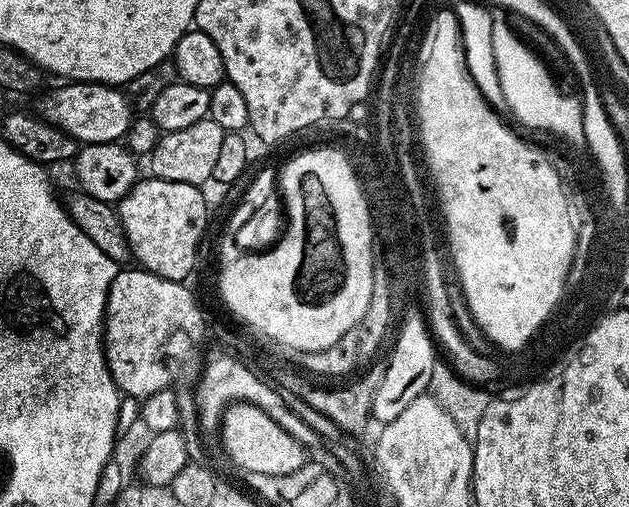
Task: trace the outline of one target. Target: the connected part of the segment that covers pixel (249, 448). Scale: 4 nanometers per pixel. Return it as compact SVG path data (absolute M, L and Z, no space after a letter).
M238 401L225 412L220 428L220 443L223 452L237 465L237 470L262 472L265 475L288 475L305 465L306 450L299 445L266 411L245 401Z

